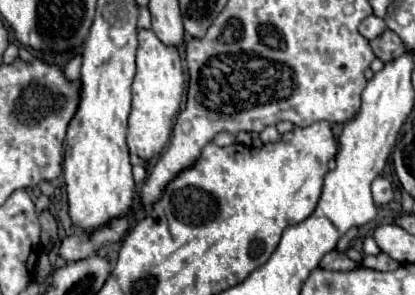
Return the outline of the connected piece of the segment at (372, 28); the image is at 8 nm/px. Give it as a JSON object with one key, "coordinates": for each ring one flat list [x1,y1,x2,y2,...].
{"coordinates":[[368,16,368,18,364,18,362,20,362,24,360,24,360,34,366,38,366,40,372,40,372,38,376,38,378,34,382,34,384,30,386,30,386,22,382,20,382,18,378,18,378,16]]}

